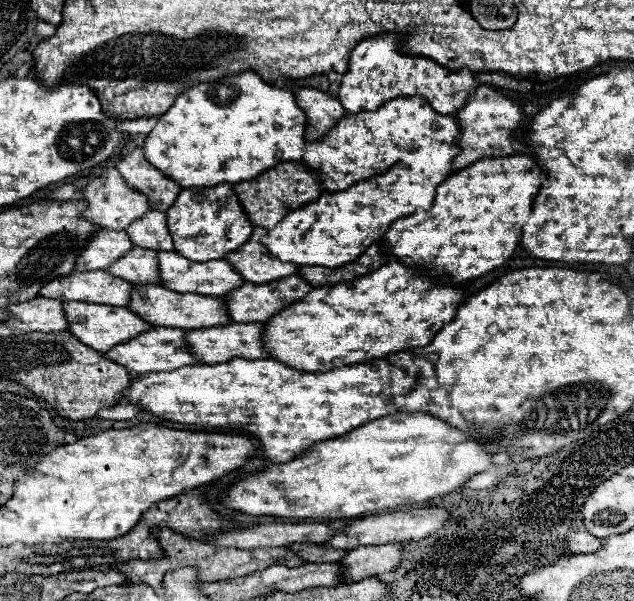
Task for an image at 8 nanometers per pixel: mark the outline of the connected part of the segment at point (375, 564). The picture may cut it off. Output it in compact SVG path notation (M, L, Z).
M390 543L390 545L378 545L378 547L356 547L352 549L340 563L344 567L344 581L346 575L350 581L362 581L366 577L374 577L374 575L382 575L386 571L394 571L402 559L402 545L400 543Z

